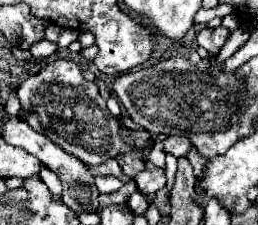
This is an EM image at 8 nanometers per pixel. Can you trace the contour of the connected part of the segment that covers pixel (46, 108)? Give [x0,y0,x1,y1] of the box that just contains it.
[18,59,132,167]

